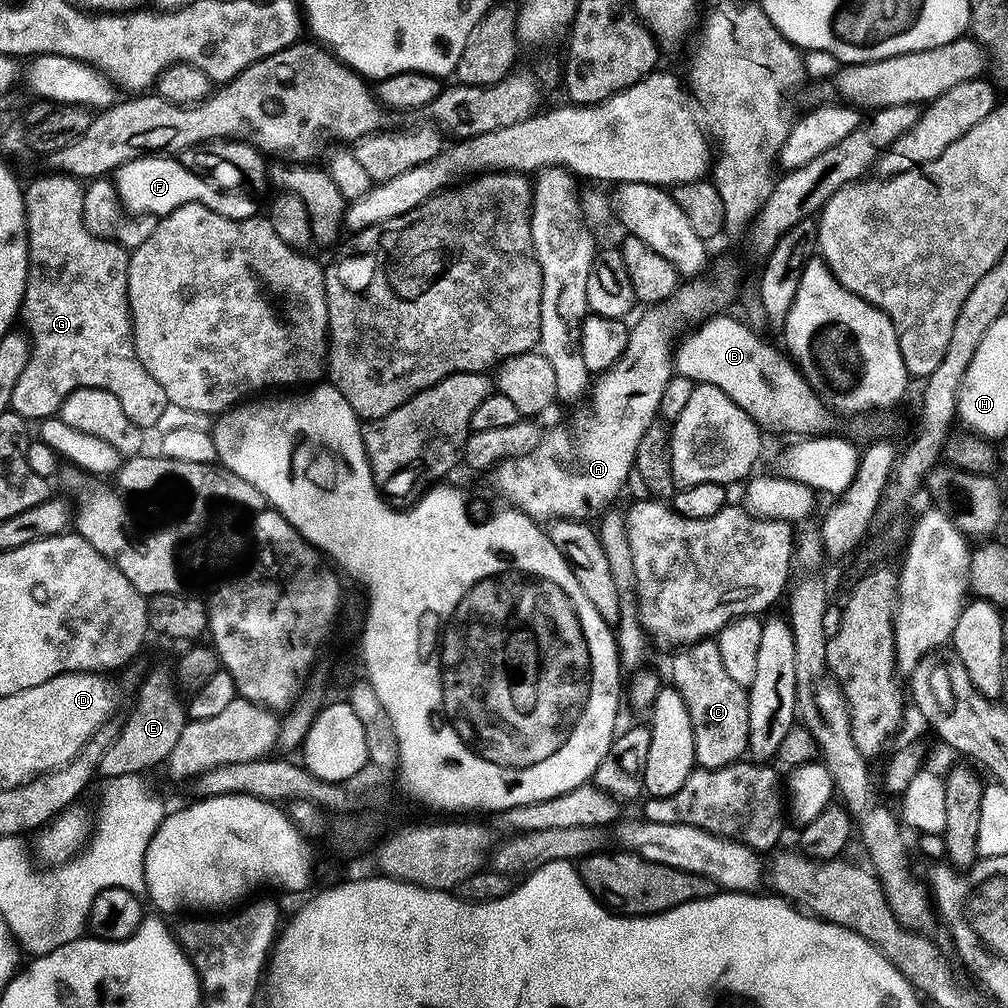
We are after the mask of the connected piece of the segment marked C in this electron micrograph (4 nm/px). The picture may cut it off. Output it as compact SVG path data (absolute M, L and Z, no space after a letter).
M709 638L679 649L672 657L671 687L682 694L694 730L694 754L701 769L730 766L748 750L750 706L746 688L730 678L722 664L715 639Z

